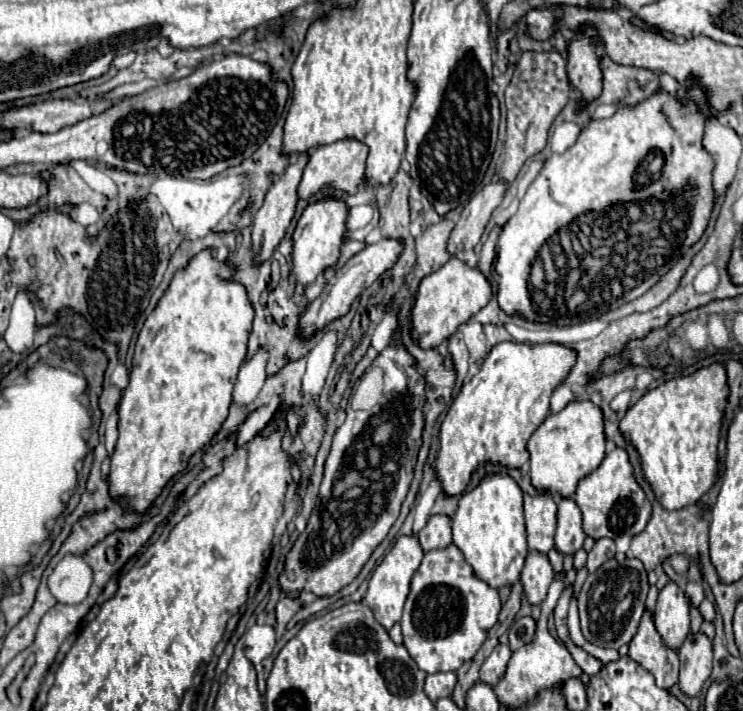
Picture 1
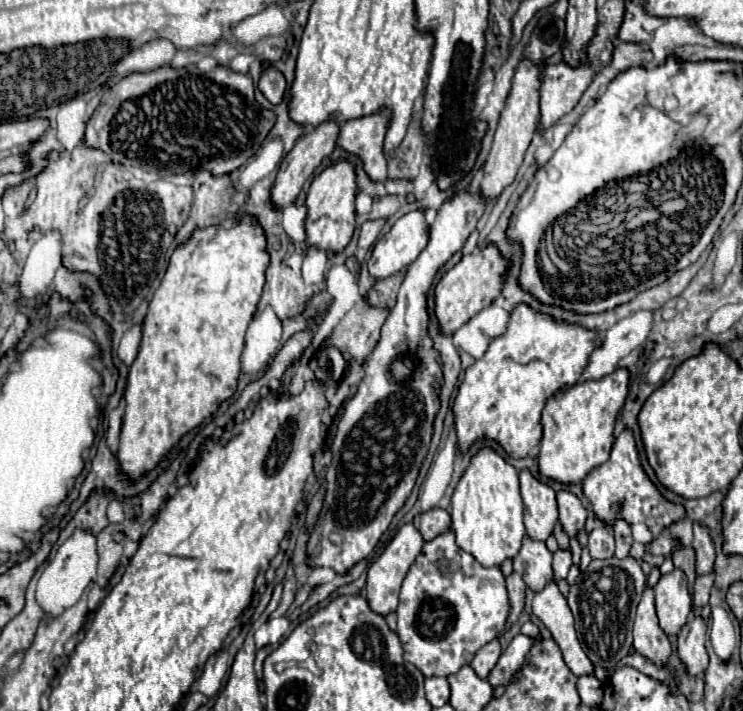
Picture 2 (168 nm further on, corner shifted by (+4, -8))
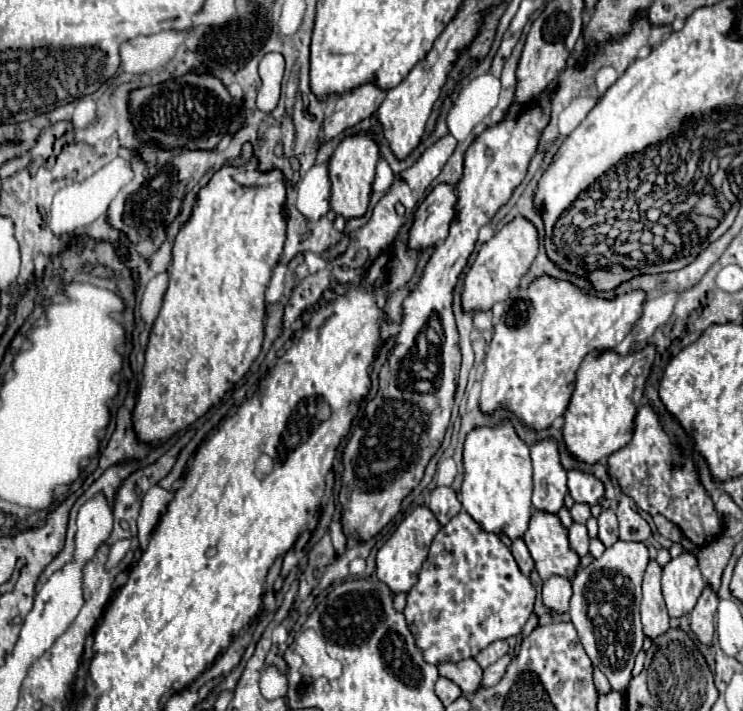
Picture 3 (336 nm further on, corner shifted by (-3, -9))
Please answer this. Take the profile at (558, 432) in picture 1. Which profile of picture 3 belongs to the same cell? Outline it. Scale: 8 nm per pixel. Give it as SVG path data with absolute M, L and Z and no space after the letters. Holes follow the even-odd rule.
M645 345L645 349L629 355L619 355L613 349L591 351L583 359L577 371L575 393L565 411L563 425L565 445L579 461L597 463L601 457L615 453L619 447L625 447L631 441L635 429L635 415L653 359L655 345Z

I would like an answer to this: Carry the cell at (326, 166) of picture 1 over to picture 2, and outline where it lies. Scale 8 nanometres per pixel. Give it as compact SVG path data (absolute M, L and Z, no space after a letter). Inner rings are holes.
M388 114L346 122L340 126L336 140L336 148L362 160L362 168L372 182L386 182L386 158L382 154L384 122L388 122Z

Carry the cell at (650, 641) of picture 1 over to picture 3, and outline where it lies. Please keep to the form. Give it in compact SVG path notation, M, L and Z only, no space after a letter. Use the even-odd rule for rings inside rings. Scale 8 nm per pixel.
M649 561L643 575L643 603L641 603L643 631L647 637L655 639L669 627L667 607L661 595L661 567L657 561Z

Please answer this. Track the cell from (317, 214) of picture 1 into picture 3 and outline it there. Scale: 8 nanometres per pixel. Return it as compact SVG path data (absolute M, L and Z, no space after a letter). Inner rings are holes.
M371 131L349 135L339 143L339 147L335 149L335 153L329 161L329 177L331 177L331 183L333 183L329 207L337 215L351 219L351 217L361 217L367 211L377 161L379 161L379 147L377 147Z

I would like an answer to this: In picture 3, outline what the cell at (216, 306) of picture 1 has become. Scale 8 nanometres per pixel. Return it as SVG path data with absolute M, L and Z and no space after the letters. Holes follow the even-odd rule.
M251 143L243 145L239 161L225 163L213 173L209 183L199 189L191 217L175 237L169 289L149 335L143 381L133 411L135 431L139 431L139 439L145 443L165 441L205 415L207 409L219 403L225 391L249 371L261 351L265 335L265 291L285 245L287 221L283 207L287 201L287 181L279 169L259 169Z

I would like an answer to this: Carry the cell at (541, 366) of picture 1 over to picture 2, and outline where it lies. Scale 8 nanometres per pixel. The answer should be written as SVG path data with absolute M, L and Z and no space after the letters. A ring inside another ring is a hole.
M520 304L512 310L508 330L504 336L494 338L486 350L486 354L466 370L464 382L458 388L454 400L454 430L456 430L456 450L466 454L472 444L482 438L498 442L504 452L512 458L526 458L532 448L540 442L540 414L546 402L556 396L560 390L572 388L580 378L588 356L594 350L596 332L588 332L580 326L570 326L564 322L554 322L548 316L536 314L532 308Z

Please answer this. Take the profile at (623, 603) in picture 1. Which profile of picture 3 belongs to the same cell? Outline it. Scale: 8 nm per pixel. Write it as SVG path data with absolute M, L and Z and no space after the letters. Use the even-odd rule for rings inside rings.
M617 541L573 579L571 621L593 665L609 679L615 691L631 681L631 671L643 647L643 627L639 619L641 579L647 567L647 547L637 541Z

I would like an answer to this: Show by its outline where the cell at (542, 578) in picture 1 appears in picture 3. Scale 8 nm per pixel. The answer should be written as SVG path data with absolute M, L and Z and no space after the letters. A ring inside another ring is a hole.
M535 509L523 539L543 581L551 575L563 575L571 579L579 569L581 557L569 547L567 527L563 527L557 513Z

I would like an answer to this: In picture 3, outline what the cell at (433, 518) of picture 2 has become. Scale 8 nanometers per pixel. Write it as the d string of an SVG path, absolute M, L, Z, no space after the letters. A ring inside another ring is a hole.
M435 487L431 491L429 507L431 507L431 511L435 511L441 525L445 525L453 515L457 515L461 511L461 503L459 503L453 487Z

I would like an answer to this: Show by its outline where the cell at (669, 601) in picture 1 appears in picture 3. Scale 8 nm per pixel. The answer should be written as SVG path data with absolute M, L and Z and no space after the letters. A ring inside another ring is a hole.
M683 551L663 567L663 597L669 609L669 617L689 615L695 607L705 581L697 567L693 553Z

